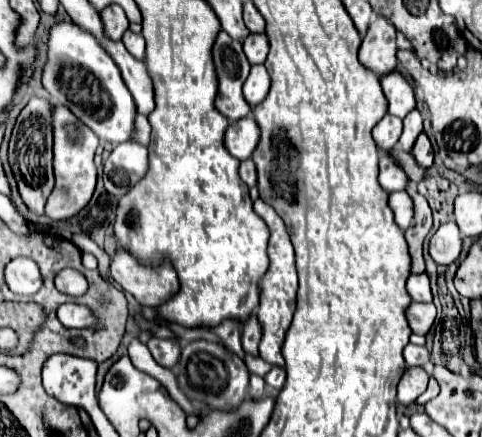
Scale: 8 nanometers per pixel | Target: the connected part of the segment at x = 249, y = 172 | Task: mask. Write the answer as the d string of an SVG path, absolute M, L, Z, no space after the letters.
M245 159L239 167L239 177L241 181L247 185L247 187L255 187L257 185L257 169L255 169L255 163L253 159Z

